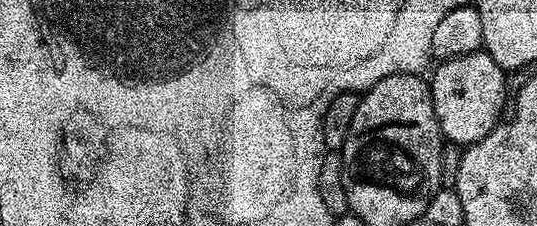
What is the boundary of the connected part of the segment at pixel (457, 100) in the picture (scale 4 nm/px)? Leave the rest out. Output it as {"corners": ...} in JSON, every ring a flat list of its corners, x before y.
{"corners":[[484,49,444,59,429,82,441,137,462,148,473,146,502,121,501,109,507,95,507,74]]}

